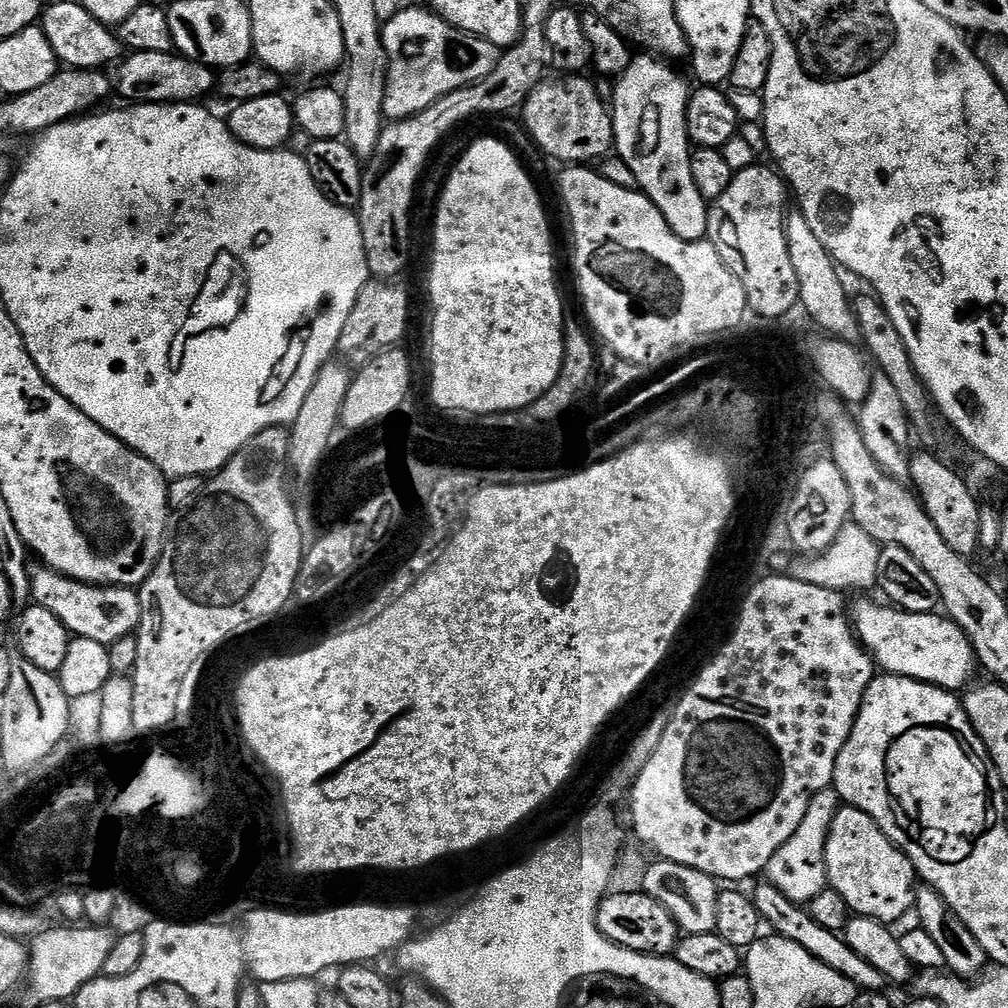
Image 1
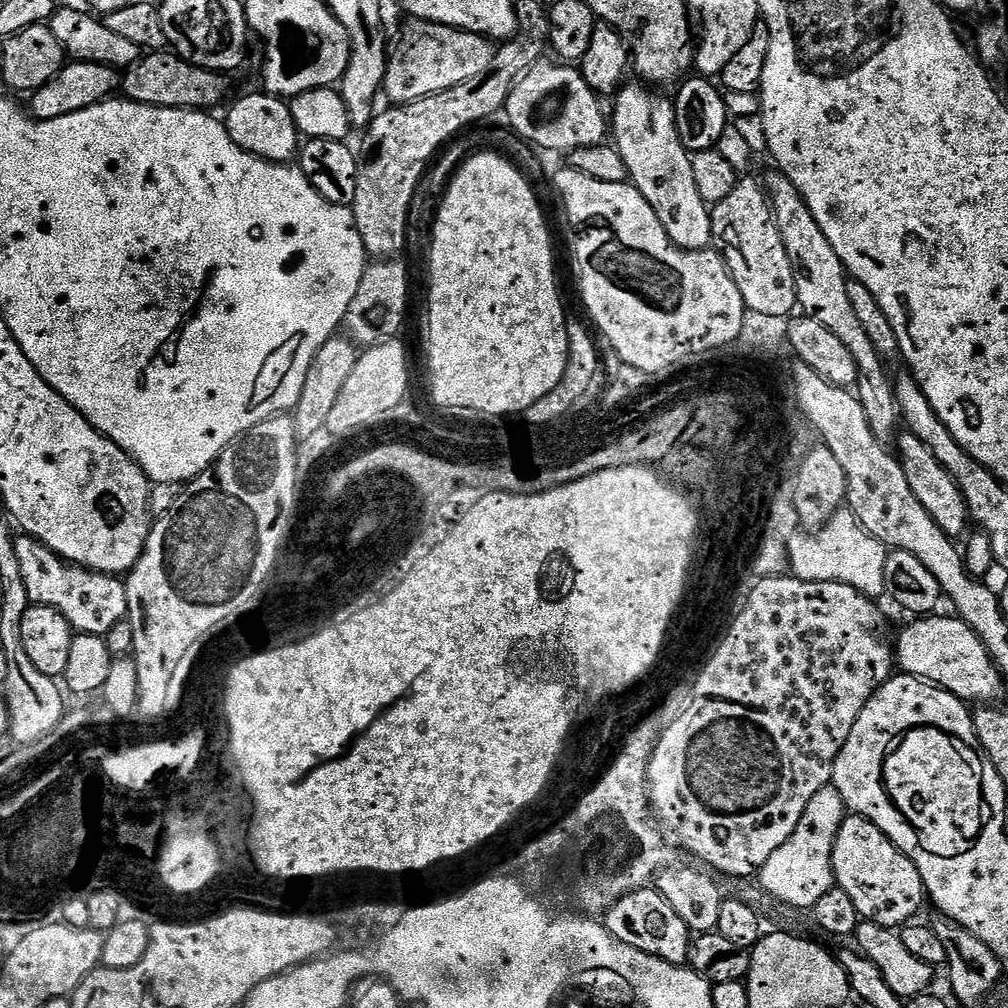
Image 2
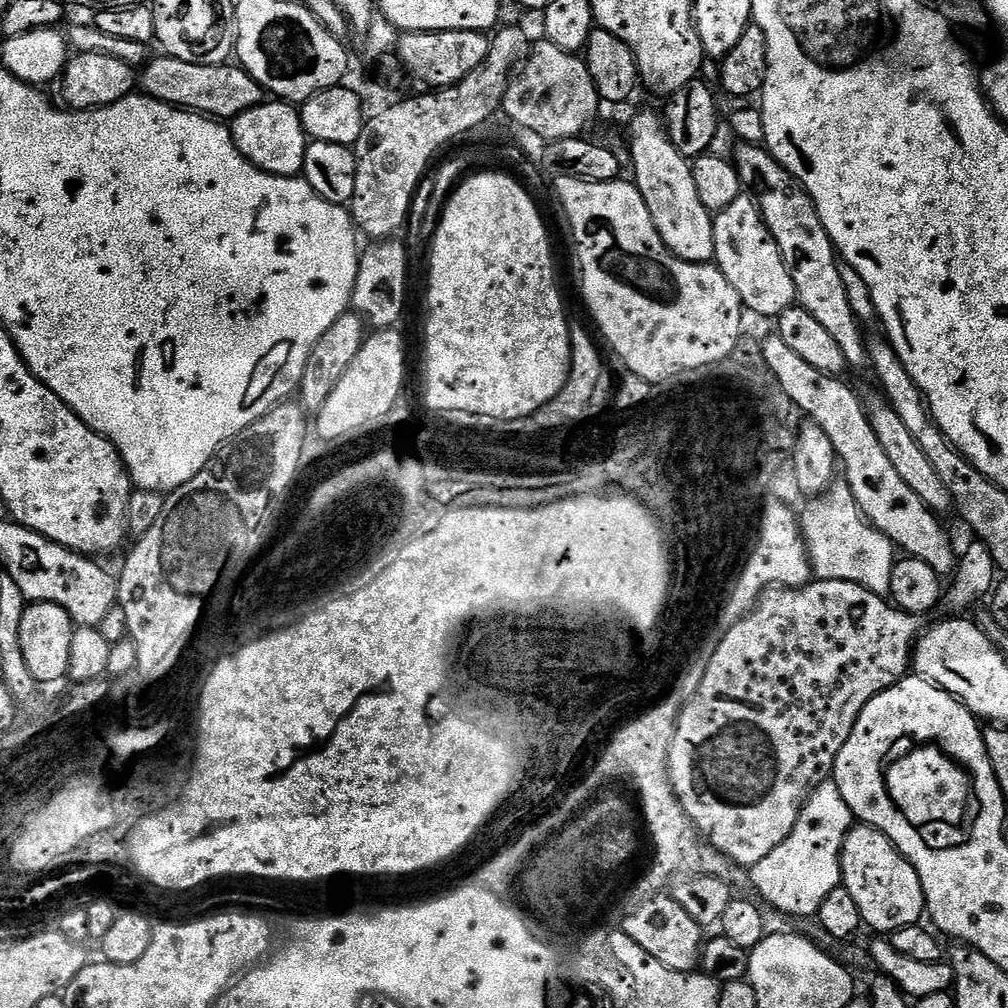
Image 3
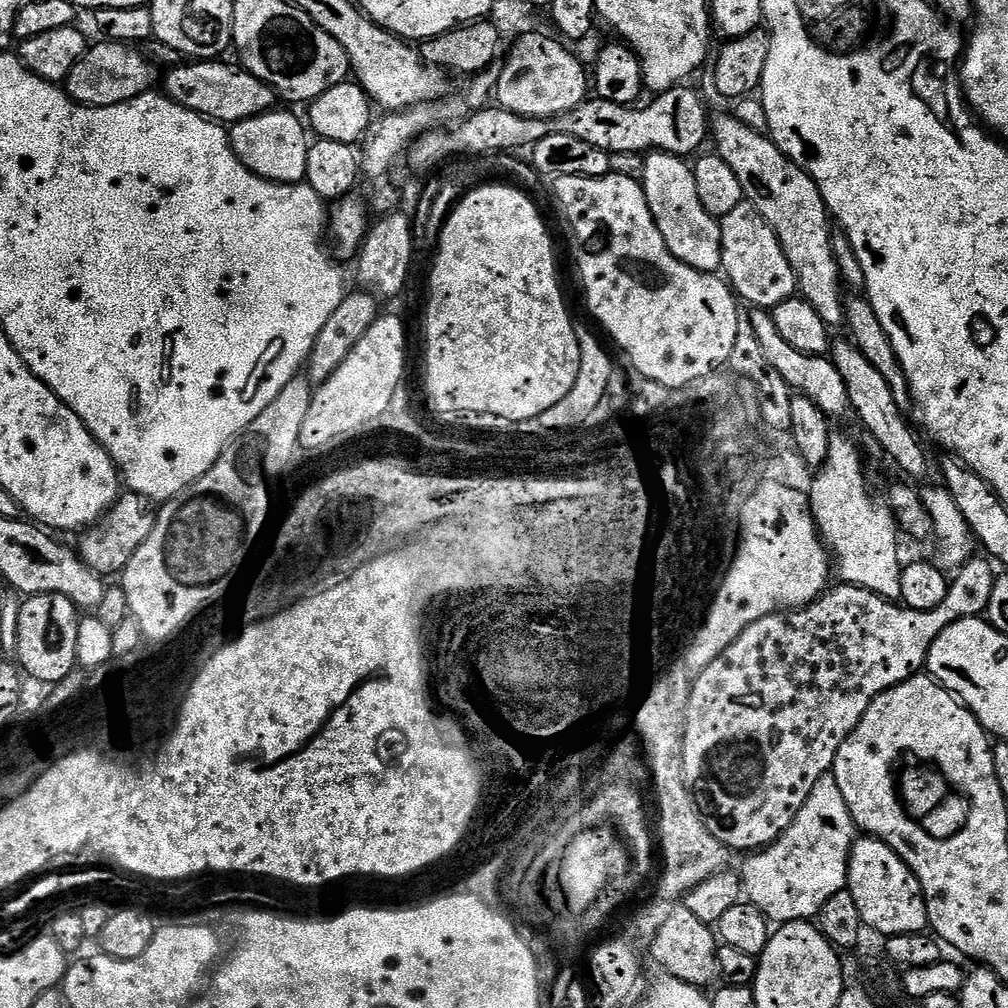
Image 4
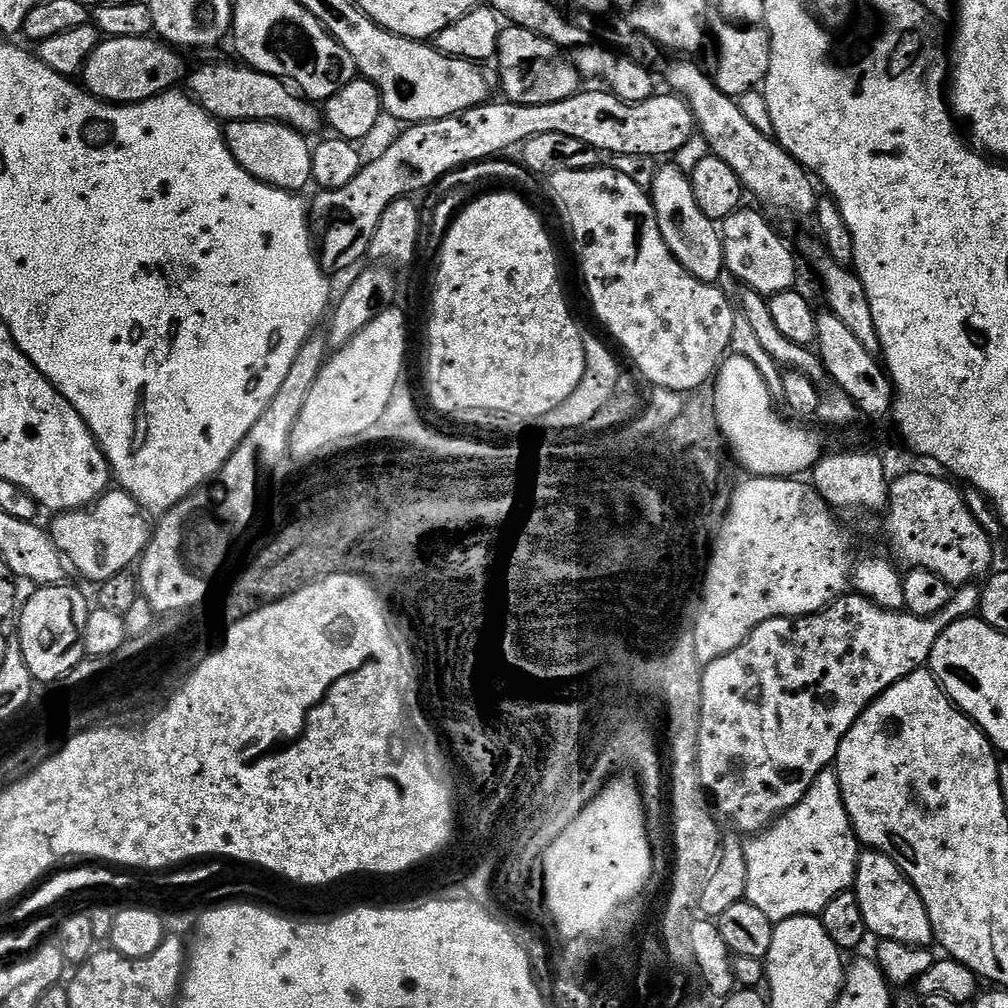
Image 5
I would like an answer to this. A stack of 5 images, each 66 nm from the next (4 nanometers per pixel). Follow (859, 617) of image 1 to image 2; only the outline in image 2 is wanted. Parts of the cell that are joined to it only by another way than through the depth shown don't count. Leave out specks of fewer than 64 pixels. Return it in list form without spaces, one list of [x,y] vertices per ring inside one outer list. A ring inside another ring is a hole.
[[[940,615],[913,619],[916,621],[909,628],[901,630],[900,637],[894,640],[894,660],[899,671],[917,680],[931,682],[965,702],[999,701],[996,699],[1003,694],[1006,680],[978,634],[955,615]]]

